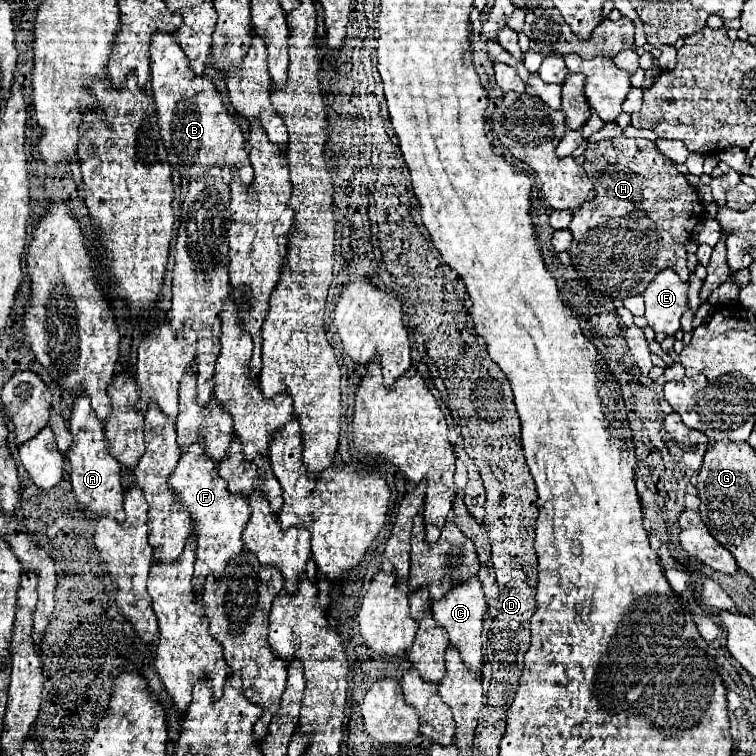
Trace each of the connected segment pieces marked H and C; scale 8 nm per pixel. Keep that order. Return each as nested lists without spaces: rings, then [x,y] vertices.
[[[624,136],[588,143],[584,157],[584,171],[596,189],[596,197],[582,205],[572,217],[570,227],[574,231],[574,241],[568,253],[578,277],[566,279],[568,283],[562,283],[566,285],[562,287],[564,293],[594,295],[598,297],[600,305],[602,297],[622,299],[622,295],[632,297],[644,293],[646,285],[658,275],[658,271],[666,267],[676,269],[682,279],[688,279],[690,271],[686,267],[684,245],[700,221],[704,205],[700,203],[696,189],[688,185],[686,177],[676,169],[676,165],[652,141]]]
[[[478,577],[454,587],[450,593],[446,593],[446,597],[442,597],[440,601],[432,603],[432,613],[434,613],[434,621],[436,625],[444,627],[448,631],[450,637],[450,645],[454,649],[458,649],[464,665],[480,675],[482,673],[482,643],[480,643],[480,635],[482,635],[482,617],[486,613],[486,599],[484,599],[484,591],[482,585],[478,581]]]

